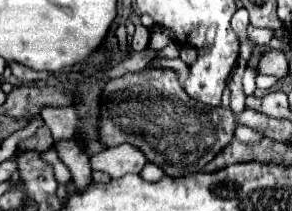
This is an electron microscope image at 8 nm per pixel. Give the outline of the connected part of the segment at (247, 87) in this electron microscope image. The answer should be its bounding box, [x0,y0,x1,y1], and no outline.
[243,67,259,95]

